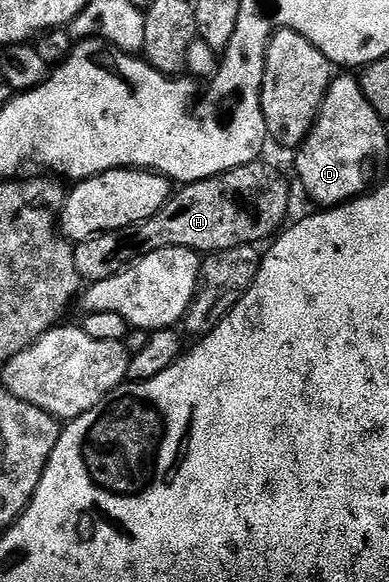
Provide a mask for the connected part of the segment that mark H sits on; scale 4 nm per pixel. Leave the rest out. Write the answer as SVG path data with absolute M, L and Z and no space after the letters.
M258 159L250 165L194 181L192 185L181 185L178 193L176 190L169 202L142 225L132 225L119 231L101 233L89 241L76 242L73 245L75 271L79 271L82 282L92 283L107 279L138 257L172 245L208 255L239 247L242 243L261 243L264 237L272 238L286 224L289 185L263 162Z

